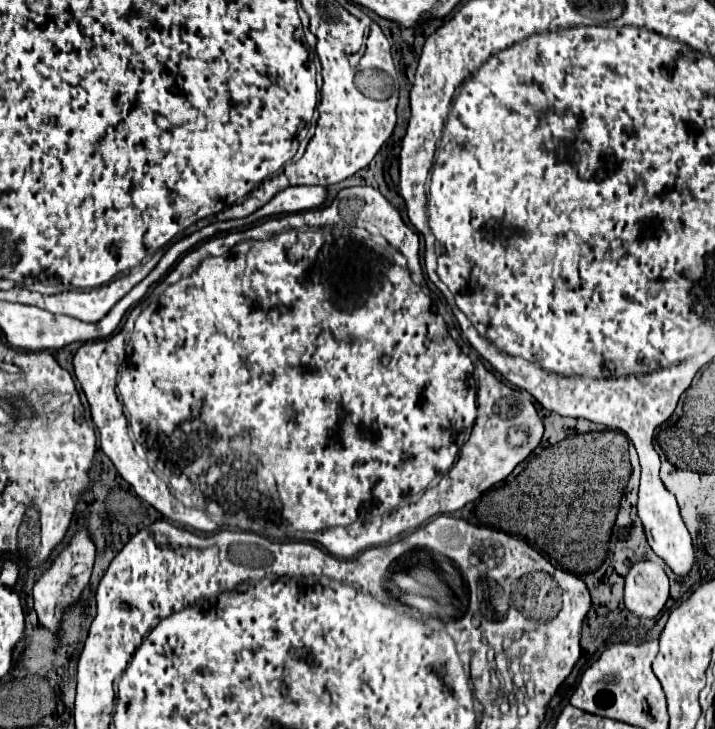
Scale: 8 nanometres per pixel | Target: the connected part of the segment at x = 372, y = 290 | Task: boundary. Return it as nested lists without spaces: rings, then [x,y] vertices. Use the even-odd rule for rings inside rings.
[[[358,186],[358,188],[346,188],[346,190],[342,190],[342,192],[340,192],[340,194],[338,194],[338,196],[336,196],[336,198],[334,198],[334,202],[332,202],[332,204],[330,204],[330,206],[326,206],[326,208],[320,208],[320,224],[314,224],[314,210],[308,210],[308,212],[298,212],[298,214],[288,214],[288,216],[282,216],[282,218],[272,218],[272,220],[266,220],[266,222],[262,222],[262,224],[258,224],[258,226],[252,226],[252,228],[248,228],[248,230],[242,230],[242,232],[234,232],[234,234],[226,234],[226,235],[224,235],[224,236],[218,236],[218,237],[216,237],[216,238],[211,238],[211,239],[213,239],[213,240],[209,240],[209,241],[206,241],[206,242],[204,242],[204,244],[202,244],[202,245],[200,245],[200,246],[199,246],[199,247],[196,247],[196,248],[194,248],[194,249],[192,249],[192,250],[191,250],[191,251],[189,251],[189,252],[188,252],[188,253],[187,253],[187,255],[185,255],[185,256],[184,256],[184,258],[183,258],[183,259],[182,259],[182,261],[184,261],[184,262],[188,262],[188,264],[190,264],[190,267],[191,267],[191,268],[196,268],[196,267],[197,267],[197,266],[198,266],[198,265],[199,265],[199,264],[200,264],[200,263],[201,263],[201,262],[202,262],[202,261],[203,261],[203,260],[204,260],[204,259],[205,259],[205,258],[207,258],[207,257],[210,257],[210,256],[211,256],[211,257],[216,257],[216,256],[220,256],[220,260],[204,260],[204,262],[202,262],[202,264],[200,264],[200,268],[196,268],[196,272],[192,272],[192,276],[186,276],[186,278],[184,278],[184,280],[178,280],[178,282],[176,282],[176,284],[172,284],[172,288],[166,288],[166,294],[164,294],[164,296],[160,296],[160,300],[158,300],[158,310],[156,310],[156,312],[154,312],[154,314],[152,314],[152,308],[148,308],[148,310],[142,310],[142,312],[141,312],[141,307],[139,307],[139,306],[136,306],[136,307],[134,307],[134,308],[132,308],[132,309],[131,309],[131,311],[130,311],[130,312],[129,312],[129,314],[128,314],[128,317],[127,317],[127,320],[126,320],[126,322],[125,322],[125,324],[124,324],[124,326],[123,326],[123,328],[122,328],[122,331],[121,331],[121,332],[120,332],[120,333],[119,333],[119,334],[118,334],[118,335],[116,335],[116,336],[112,336],[112,338],[106,338],[106,340],[96,340],[96,342],[86,342],[86,344],[82,344],[82,346],[80,346],[80,348],[78,348],[78,352],[76,352],[76,356],[74,356],[74,372],[76,372],[76,378],[78,378],[78,382],[80,382],[80,386],[82,386],[82,390],[84,390],[84,394],[86,394],[86,396],[88,396],[88,402],[90,402],[90,410],[92,410],[92,420],[94,420],[94,424],[96,424],[96,428],[98,428],[98,432],[100,432],[100,448],[102,448],[102,452],[104,452],[104,454],[106,454],[106,456],[108,456],[108,458],[110,458],[110,460],[112,460],[112,462],[114,462],[114,466],[116,466],[116,470],[118,470],[118,472],[120,472],[120,476],[122,476],[122,478],[124,478],[124,480],[126,480],[126,482],[128,482],[128,484],[130,484],[130,486],[132,486],[132,488],[134,488],[134,490],[136,490],[136,494],[138,494],[138,496],[140,496],[140,498],[142,498],[142,500],[146,500],[146,502],[148,502],[148,504],[150,504],[150,506],[154,506],[154,508],[156,508],[156,510],[158,510],[158,512],[160,512],[160,514],[162,514],[162,516],[166,516],[166,518],[170,518],[170,520],[174,520],[174,522],[178,522],[178,524],[184,524],[184,526],[190,526],[190,528],[194,528],[194,530],[198,530],[198,532],[206,532],[206,534],[208,534],[208,532],[216,532],[216,530],[218,530],[218,528],[220,528],[220,526],[230,526],[230,524],[232,524],[232,522],[234,522],[234,528],[240,528],[240,530],[246,530],[246,532],[254,532],[254,534],[260,534],[260,536],[268,536],[268,538],[288,538],[288,540],[296,540],[296,538],[298,538],[298,540],[310,540],[310,542],[318,542],[318,544],[322,544],[322,546],[324,546],[324,548],[326,548],[326,550],[328,550],[328,552],[330,552],[330,554],[334,554],[334,556],[340,556],[340,558],[354,558],[354,556],[358,556],[358,554],[360,554],[360,552],[364,552],[364,550],[366,550],[366,548],[372,548],[372,546],[380,546],[380,544],[388,544],[388,542],[390,542],[390,540],[394,540],[394,538],[398,538],[398,536],[400,536],[400,534],[404,534],[404,532],[408,532],[408,530],[416,530],[416,528],[420,528],[420,526],[422,526],[422,524],[426,524],[426,522],[428,522],[428,520],[430,520],[430,518],[432,518],[432,516],[438,516],[438,514],[450,514],[450,512],[456,512],[456,510],[460,510],[460,508],[464,508],[464,506],[466,506],[466,504],[468,504],[468,502],[474,502],[474,500],[476,500],[476,498],[480,498],[480,496],[482,496],[482,492],[486,492],[486,490],[488,490],[488,488],[490,488],[490,486],[494,486],[494,484],[498,484],[498,482],[502,482],[502,480],[506,480],[506,478],[508,478],[508,476],[510,476],[510,474],[512,474],[512,470],[514,470],[514,468],[516,468],[516,466],[518,466],[518,464],[520,464],[520,462],[522,462],[522,460],[526,460],[526,458],[528,458],[528,456],[530,456],[530,454],[532,454],[532,450],[534,450],[534,448],[536,448],[536,446],[538,446],[538,444],[540,444],[540,440],[542,440],[542,432],[544,432],[544,426],[542,426],[542,420],[540,420],[540,416],[538,416],[538,412],[536,412],[536,408],[534,408],[534,402],[532,402],[532,396],[530,396],[530,394],[528,394],[528,392],[524,392],[524,390],[516,390],[516,388],[510,388],[510,386],[508,386],[508,384],[504,384],[504,382],[502,382],[502,380],[498,380],[498,378],[496,378],[496,376],[494,376],[494,374],[492,374],[492,372],[490,372],[490,370],[486,370],[486,368],[484,368],[484,366],[482,366],[482,364],[478,364],[478,366],[476,366],[476,380],[474,380],[474,364],[472,364],[472,360],[470,360],[470,358],[468,358],[468,356],[466,356],[466,354],[464,354],[464,352],[462,352],[462,350],[460,350],[460,346],[458,346],[458,344],[456,344],[456,342],[454,342],[454,340],[452,340],[452,336],[450,336],[450,334],[448,334],[448,328],[446,328],[446,322],[444,322],[444,320],[442,320],[442,316],[440,316],[440,314],[438,314],[438,312],[436,312],[436,310],[434,310],[434,306],[432,306],[432,298],[430,298],[430,296],[426,296],[426,294],[424,294],[424,292],[422,292],[422,288],[420,288],[420,286],[418,286],[418,284],[414,284],[414,282],[412,282],[412,280],[420,280],[420,284],[422,284],[422,282],[424,282],[424,274],[422,274],[422,266],[420,266],[420,256],[418,256],[418,252],[420,252],[420,238],[418,238],[418,234],[416,234],[416,232],[414,232],[414,230],[412,230],[412,228],[408,228],[408,226],[406,226],[406,224],[404,224],[404,222],[402,222],[402,216],[400,216],[400,212],[398,212],[398,210],[396,210],[396,208],[394,208],[394,206],[392,206],[392,204],[390,204],[390,202],[388,202],[388,200],[386,200],[386,198],[384,198],[384,196],[382,196],[382,194],[380,194],[380,192],[378,192],[378,190],[376,190],[376,188],[372,188],[372,186]],[[340,204],[348,204],[348,220],[346,220],[346,216],[342,216],[342,210],[340,210]],[[386,242],[390,242],[390,244],[392,244],[392,246],[394,246],[394,248],[398,248],[398,250],[400,250],[400,252],[402,252],[402,254],[404,254],[404,256],[406,256],[406,258],[408,258],[408,268],[406,268],[406,266],[398,266],[398,264],[396,264],[396,262],[394,262],[394,260],[392,260],[392,258],[390,258],[390,256],[388,256],[388,254],[386,254],[386,250],[388,250],[388,244],[386,244]],[[230,250],[236,250],[236,256],[235,256],[235,255],[233,255],[233,254],[228,254],[228,252],[230,252]],[[131,333],[132,333],[132,344],[131,344],[131,342],[129,342],[129,344],[128,344],[128,346],[127,346],[127,348],[126,348],[126,349],[125,349],[125,346],[124,346],[124,345],[125,345],[125,344],[124,344],[124,342],[123,342],[123,337],[126,337],[126,335],[130,335],[130,334],[131,334]],[[122,349],[124,349],[124,352],[125,352],[125,353],[123,353],[123,354],[122,354],[122,356],[121,356],[121,358],[120,358],[120,361],[119,361],[119,368],[118,368],[118,352],[120,352],[120,350],[122,350]],[[382,352],[386,352],[386,354],[390,354],[390,356],[392,356],[392,358],[395,358],[395,360],[397,360],[397,361],[398,361],[398,362],[382,362],[382,358],[380,358],[380,356],[382,356]],[[476,382],[478,382],[478,396],[480,396],[480,404],[478,404],[478,418],[476,418]],[[472,424],[474,424],[474,428],[472,428],[472,434],[470,434],[470,438],[468,438],[468,442],[466,442],[466,444],[464,444],[464,446],[462,446],[462,448],[460,448],[460,442],[458,442],[458,438],[460,438],[460,430],[464,430],[464,432],[466,432],[466,428],[470,428],[470,426],[472,426]],[[434,480],[436,480],[436,482],[438,482],[438,480],[440,480],[440,482],[438,482],[438,484],[436,484],[436,486],[430,486],[430,484],[432,484],[432,482],[434,482]]]

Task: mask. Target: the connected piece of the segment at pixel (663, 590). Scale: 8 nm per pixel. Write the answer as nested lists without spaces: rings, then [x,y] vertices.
[[[638,562],[626,576],[624,604],[638,618],[656,618],[664,608],[668,594],[668,576],[656,562]]]

